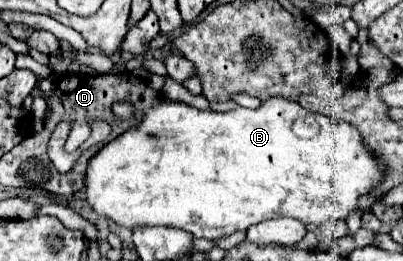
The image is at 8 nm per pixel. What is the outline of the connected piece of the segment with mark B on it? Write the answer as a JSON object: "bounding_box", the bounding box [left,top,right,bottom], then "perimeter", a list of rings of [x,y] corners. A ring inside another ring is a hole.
{"bounding_box":[86,97,386,239],"perimeter":[[[274,97],[274,99],[264,101],[258,109],[236,107],[236,109],[218,113],[218,111],[202,111],[202,109],[196,109],[186,103],[164,99],[156,107],[150,107],[148,111],[144,111],[144,119],[136,127],[128,129],[126,133],[122,133],[114,141],[110,141],[106,147],[102,147],[94,155],[94,159],[90,159],[88,169],[86,169],[86,189],[88,189],[88,203],[92,205],[92,209],[98,215],[112,219],[126,229],[132,225],[166,225],[166,227],[182,229],[196,239],[198,237],[218,239],[218,237],[232,235],[238,229],[248,229],[250,225],[256,225],[258,221],[276,219],[276,217],[292,217],[292,219],[302,221],[304,225],[326,225],[330,221],[348,219],[352,213],[360,211],[358,199],[364,195],[370,195],[372,189],[384,179],[384,173],[386,173],[384,163],[380,161],[380,157],[374,157],[366,149],[366,145],[362,143],[362,135],[356,127],[352,127],[348,121],[342,121],[342,119],[336,119],[330,115],[306,111],[296,101]]]}

